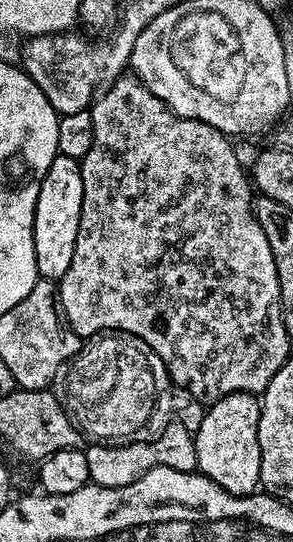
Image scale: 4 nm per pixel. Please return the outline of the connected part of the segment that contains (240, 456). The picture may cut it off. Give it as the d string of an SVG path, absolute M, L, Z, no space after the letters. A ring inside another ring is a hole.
M234 392L211 403L200 418L200 427L195 427L196 470L205 474L231 494L255 494L260 486L260 449L258 448L258 420L261 399L254 394Z

